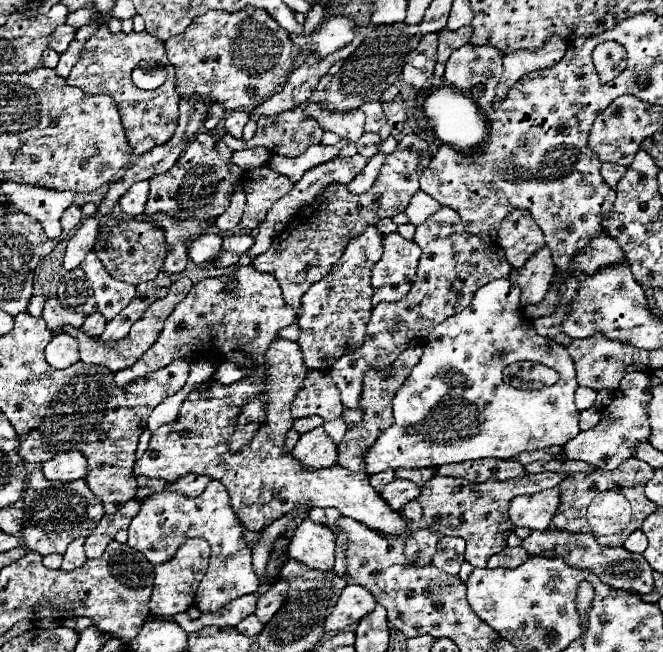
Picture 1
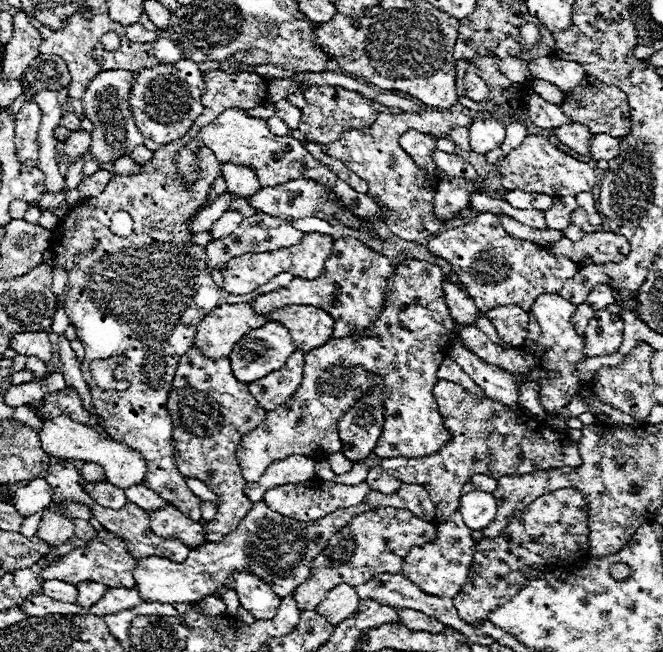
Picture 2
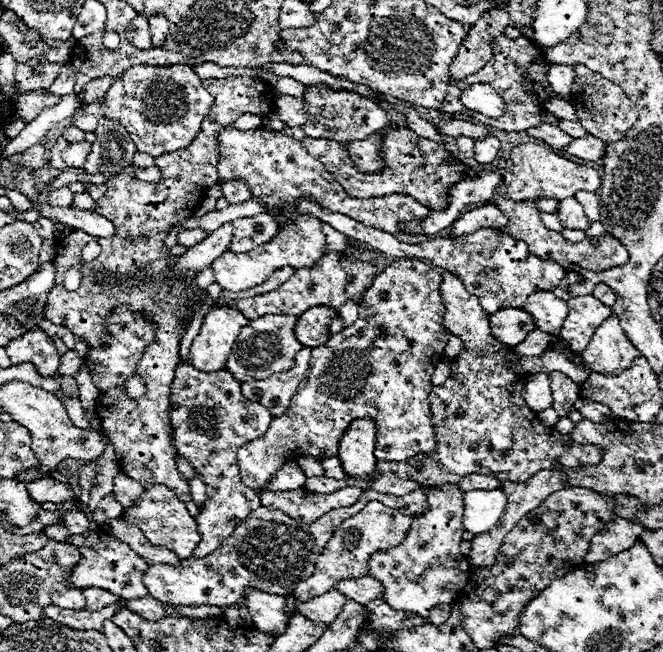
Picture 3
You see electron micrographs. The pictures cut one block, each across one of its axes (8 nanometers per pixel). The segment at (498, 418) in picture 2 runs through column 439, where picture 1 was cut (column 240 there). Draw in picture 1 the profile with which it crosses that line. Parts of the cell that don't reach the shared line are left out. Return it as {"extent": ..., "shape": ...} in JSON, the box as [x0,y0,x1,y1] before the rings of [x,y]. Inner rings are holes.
{"extent":[134,338,408,536],"shape":[[[282,338],[275,340],[270,345],[266,357],[268,358],[266,364],[270,367],[264,374],[254,372],[252,376],[248,377],[248,380],[240,380],[240,382],[234,382],[230,386],[224,386],[218,380],[208,380],[208,382],[200,384],[192,394],[188,394],[188,398],[184,400],[184,404],[178,412],[178,418],[170,424],[160,426],[152,434],[148,450],[134,464],[134,476],[148,476],[148,478],[158,478],[158,480],[170,482],[170,480],[178,480],[178,476],[186,476],[186,472],[190,472],[190,474],[204,474],[204,476],[210,476],[214,480],[222,480],[222,484],[226,484],[226,488],[230,492],[232,508],[234,508],[238,520],[244,524],[244,528],[250,528],[250,530],[264,530],[274,520],[278,520],[286,512],[294,510],[294,506],[310,504],[310,506],[320,506],[320,508],[334,506],[334,508],[340,510],[342,516],[352,518],[352,520],[364,524],[366,528],[382,532],[382,534],[392,534],[392,536],[406,534],[408,532],[408,520],[398,510],[390,508],[378,496],[378,492],[374,492],[374,488],[370,488],[368,474],[348,472],[340,464],[334,464],[330,468],[322,468],[320,472],[318,470],[306,470],[298,464],[298,460],[294,460],[290,456],[290,452],[288,454],[282,452],[286,434],[290,432],[292,422],[294,422],[294,418],[290,416],[290,404],[294,402],[294,396],[302,390],[302,384],[304,384],[304,378],[306,378],[306,364],[304,364],[300,346],[296,342],[282,340]],[[260,392],[268,394],[268,398],[266,398],[268,412],[266,412],[266,420],[264,420],[266,426],[262,426],[258,430],[258,436],[254,436],[254,440],[246,448],[242,448],[240,452],[230,452],[228,440],[230,440],[230,434],[234,430],[240,406],[246,400],[256,398]]]}

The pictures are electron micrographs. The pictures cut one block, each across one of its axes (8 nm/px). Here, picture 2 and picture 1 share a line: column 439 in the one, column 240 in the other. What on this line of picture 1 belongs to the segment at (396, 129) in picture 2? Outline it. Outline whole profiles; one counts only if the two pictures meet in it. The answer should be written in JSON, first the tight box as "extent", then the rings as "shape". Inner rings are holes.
{"extent":[224,112,294,232],"shape":[[[232,112],[232,114],[226,118],[226,122],[224,122],[226,132],[232,134],[234,138],[240,138],[240,136],[242,136],[242,128],[244,128],[244,124],[248,122],[248,118],[250,118],[248,112]],[[268,166],[246,170],[242,184],[246,194],[246,204],[238,228],[244,232],[258,228],[264,222],[272,204],[294,188],[294,182],[288,176],[270,172]]]}

